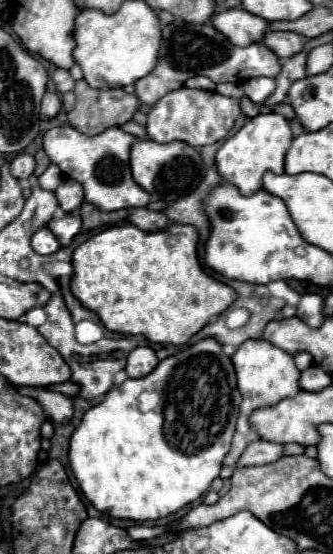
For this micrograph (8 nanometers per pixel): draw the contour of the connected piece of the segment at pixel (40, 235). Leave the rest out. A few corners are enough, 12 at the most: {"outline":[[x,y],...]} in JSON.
{"outline":[[49,228],[37,230],[31,246],[37,254],[59,250],[57,238]]}

